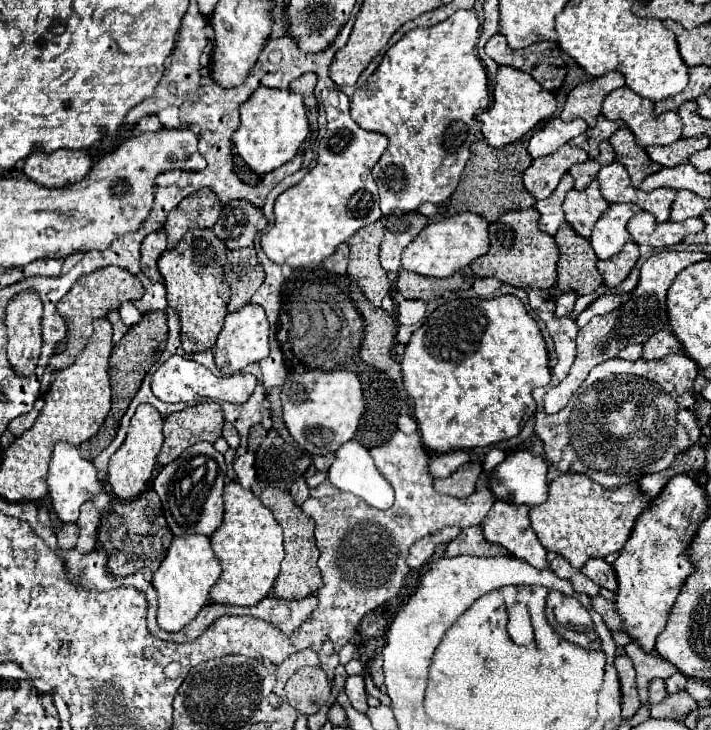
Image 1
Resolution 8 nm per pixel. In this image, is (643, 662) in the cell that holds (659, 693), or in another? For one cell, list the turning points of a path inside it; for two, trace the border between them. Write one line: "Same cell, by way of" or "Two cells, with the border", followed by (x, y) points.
Two cells, with the border (649, 704), (649, 682), (655, 678), (665, 680)

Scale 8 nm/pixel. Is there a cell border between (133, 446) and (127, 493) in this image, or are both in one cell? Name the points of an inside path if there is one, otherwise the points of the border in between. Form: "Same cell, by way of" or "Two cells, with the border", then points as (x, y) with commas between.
Same cell, by way of (128, 487)

